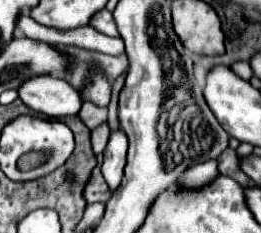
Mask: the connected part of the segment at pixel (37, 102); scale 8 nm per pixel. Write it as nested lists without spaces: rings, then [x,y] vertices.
[[[32,78],[18,88],[18,94],[28,108],[50,118],[78,116],[82,110],[82,96],[60,78]]]

